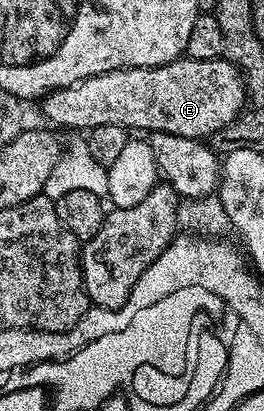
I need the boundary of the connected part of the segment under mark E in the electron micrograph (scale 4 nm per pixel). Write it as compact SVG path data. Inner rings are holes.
M181 57L161 67L120 67L116 71L86 77L69 87L60 87L57 91L48 92L43 96L43 103L44 115L56 129L73 127L74 130L84 133L98 125L116 123L119 127L127 127L136 133L161 131L204 141L226 125L230 125L230 121L237 119L240 112L245 110L246 92L243 75L228 59L221 57L198 61Z

